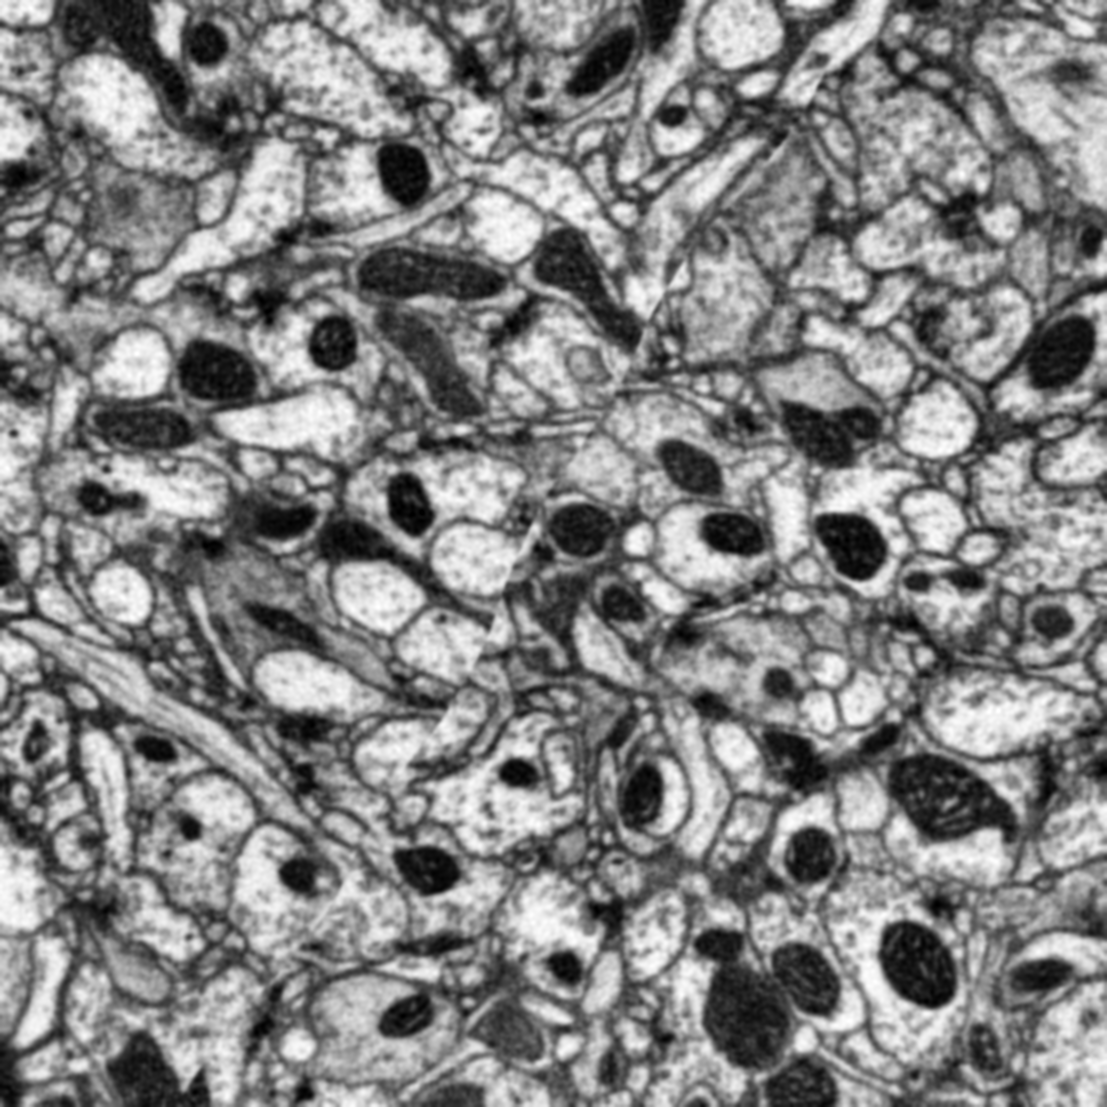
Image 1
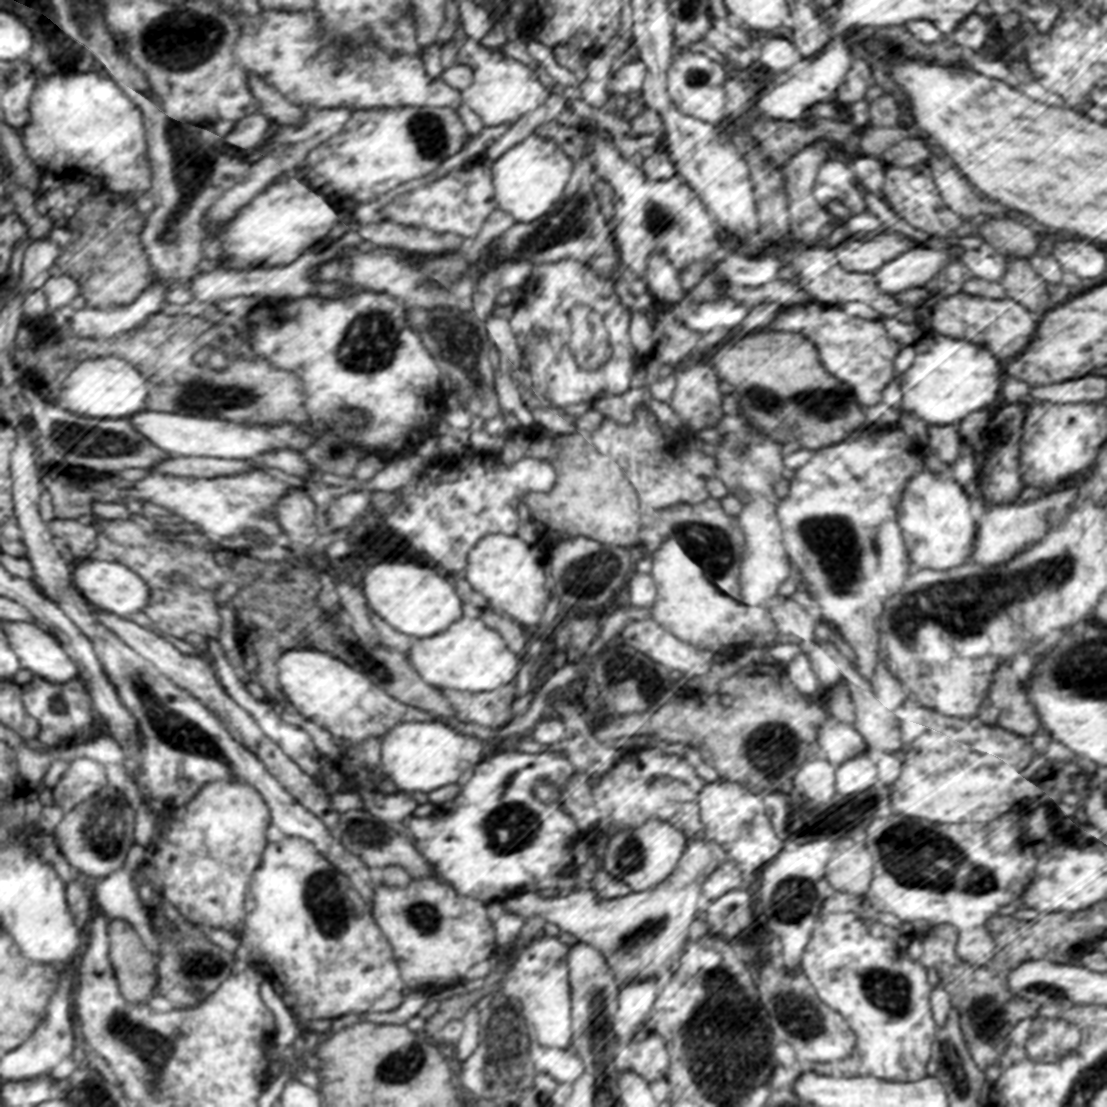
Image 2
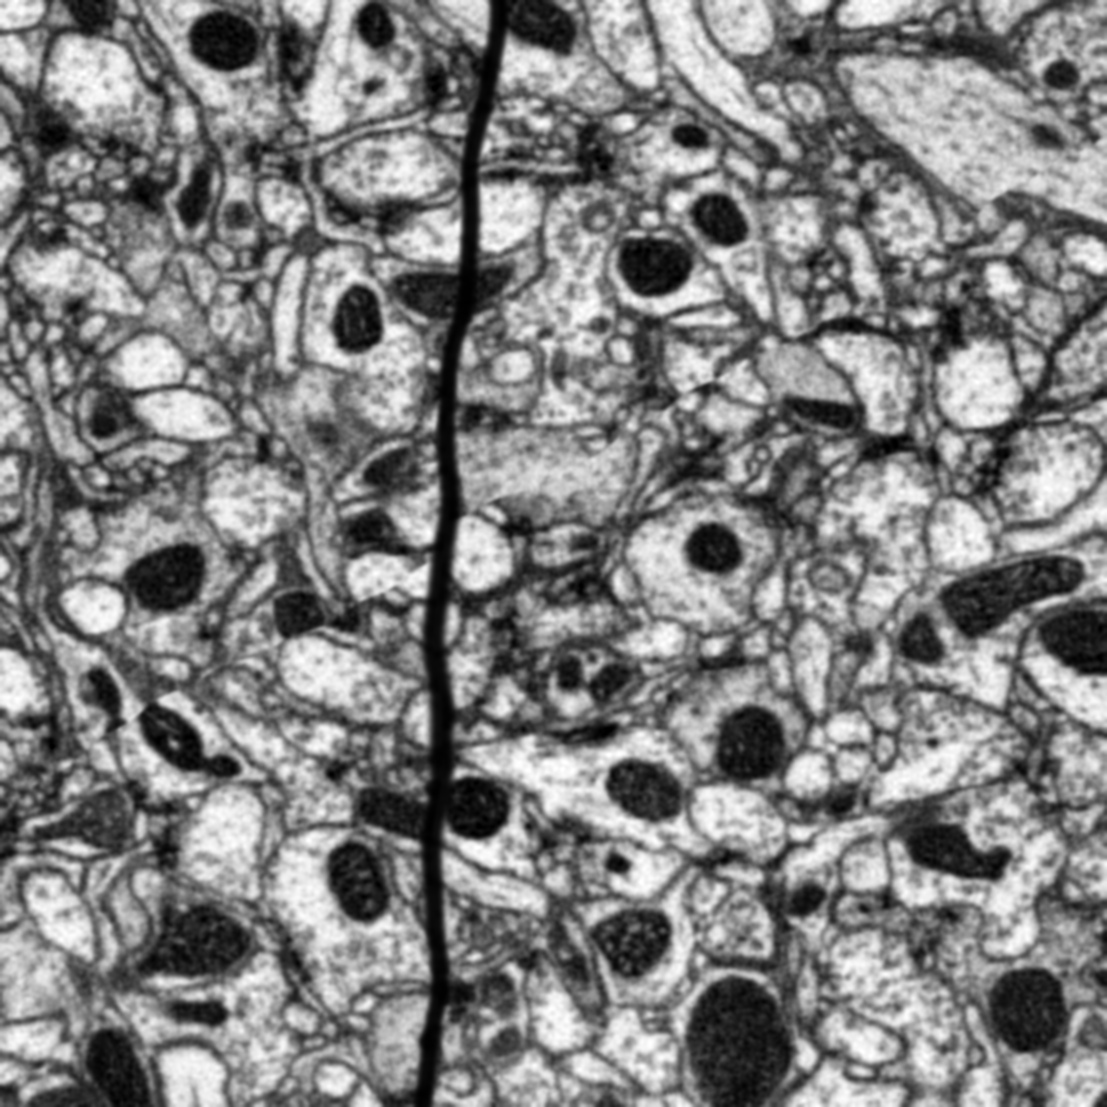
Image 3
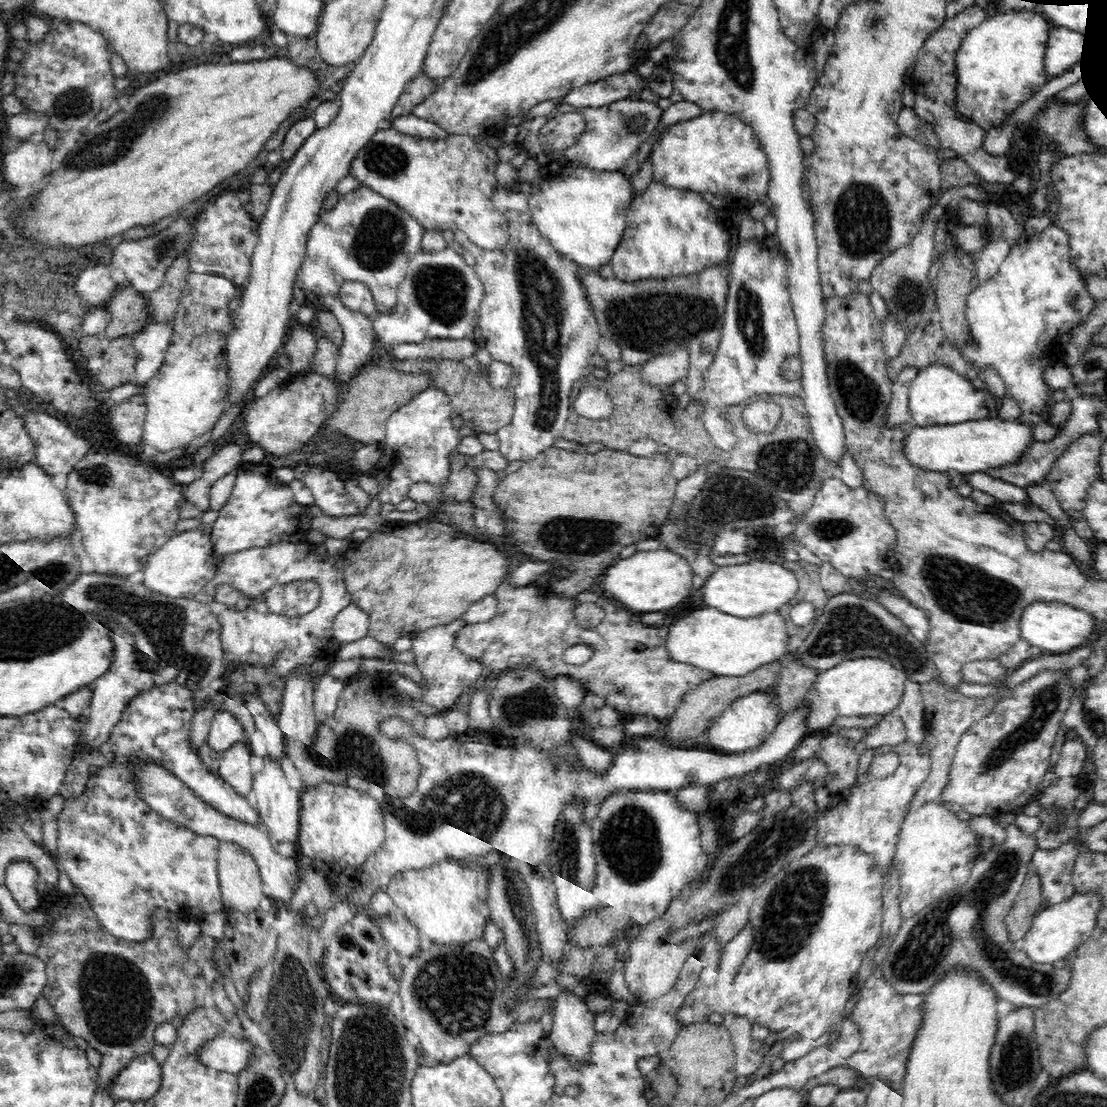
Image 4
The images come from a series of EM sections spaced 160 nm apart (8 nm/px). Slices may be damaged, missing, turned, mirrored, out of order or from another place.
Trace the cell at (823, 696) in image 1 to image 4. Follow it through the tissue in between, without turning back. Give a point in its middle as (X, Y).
(276, 804)

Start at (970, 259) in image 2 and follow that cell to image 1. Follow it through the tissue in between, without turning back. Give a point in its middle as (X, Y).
(1003, 222)

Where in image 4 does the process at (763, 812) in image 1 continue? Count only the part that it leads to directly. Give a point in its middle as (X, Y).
(398, 933)

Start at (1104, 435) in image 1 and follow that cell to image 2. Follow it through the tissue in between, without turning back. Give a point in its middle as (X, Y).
(1058, 438)

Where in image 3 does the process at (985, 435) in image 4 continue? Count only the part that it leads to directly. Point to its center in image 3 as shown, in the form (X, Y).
(180, 414)

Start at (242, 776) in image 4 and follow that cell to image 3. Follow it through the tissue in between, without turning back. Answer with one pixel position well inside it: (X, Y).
(852, 764)

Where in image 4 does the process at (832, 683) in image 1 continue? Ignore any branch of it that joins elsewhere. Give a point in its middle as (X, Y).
(224, 729)

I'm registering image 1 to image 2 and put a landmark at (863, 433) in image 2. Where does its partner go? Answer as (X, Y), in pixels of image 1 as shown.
(876, 455)

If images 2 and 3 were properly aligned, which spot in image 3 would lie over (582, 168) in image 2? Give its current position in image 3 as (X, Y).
(554, 211)

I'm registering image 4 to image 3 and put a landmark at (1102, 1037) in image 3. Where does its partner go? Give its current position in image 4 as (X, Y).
(46, 1023)

